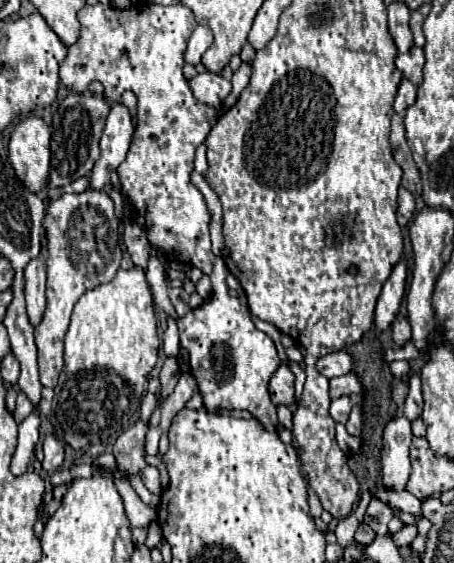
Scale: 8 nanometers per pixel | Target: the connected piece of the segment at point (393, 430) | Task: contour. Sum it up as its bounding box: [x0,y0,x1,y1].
[381,417,411,491]

